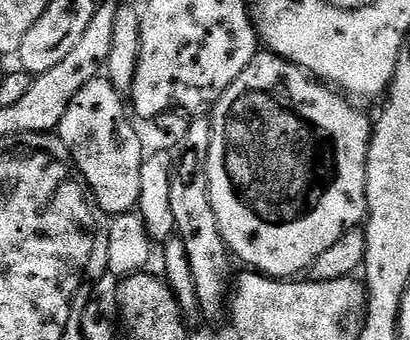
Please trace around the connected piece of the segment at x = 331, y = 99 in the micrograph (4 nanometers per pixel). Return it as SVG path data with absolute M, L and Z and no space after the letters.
M259 51L252 59L252 63L248 63L248 67L244 69L240 75L240 79L236 79L236 83L232 83L232 87L228 87L228 91L213 106L212 114L212 132L210 134L210 154L206 157L206 174L208 175L208 187L210 188L210 198L212 199L212 211L216 211L216 223L220 223L220 235L226 241L227 247L230 248L231 254L235 258L238 257L243 261L243 266L249 267L251 270L257 271L267 277L275 279L294 279L299 275L305 274L313 265L314 260L320 255L324 255L324 251L328 251L328 247L332 247L341 237L344 236L349 229L357 229L365 222L368 214L366 211L366 156L370 150L370 135L372 132L371 118L366 118L360 110L357 109L341 92L335 91L331 86L313 78L306 70L294 65L290 61L285 61L283 57L277 57L275 53L269 51Z

